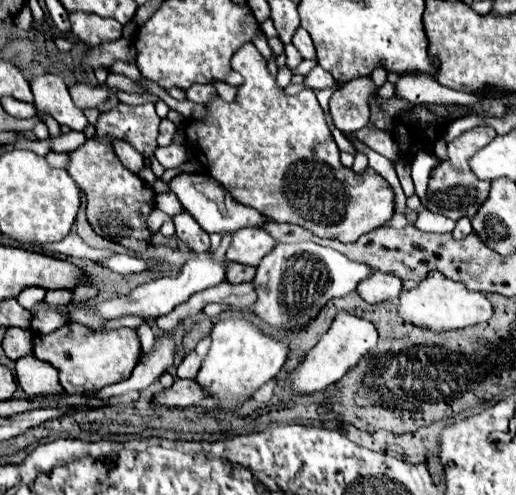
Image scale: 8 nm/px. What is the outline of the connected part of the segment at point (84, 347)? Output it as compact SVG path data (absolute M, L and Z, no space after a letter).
M66 323L52 333L34 333L34 357L48 361L60 373L60 385L66 393L84 393L98 391L106 385L128 379L136 359L140 357L142 347L134 329L92 329L80 323Z

